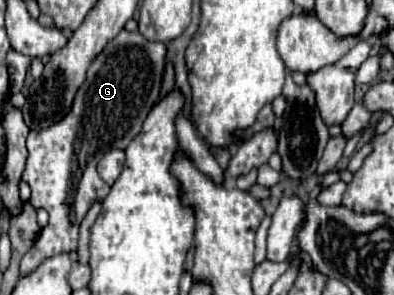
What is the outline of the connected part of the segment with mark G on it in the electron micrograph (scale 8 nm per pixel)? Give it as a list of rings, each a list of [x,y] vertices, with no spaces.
[[[122,31],[90,65],[86,83],[76,93],[70,113],[58,125],[50,125],[50,129],[42,133],[30,131],[26,141],[28,163],[24,181],[32,189],[30,203],[36,209],[46,209],[50,221],[40,231],[34,247],[24,255],[20,277],[36,271],[46,259],[76,249],[78,225],[86,217],[90,205],[101,202],[110,191],[96,173],[98,159],[112,149],[126,149],[140,133],[144,119],[158,101],[164,63],[164,43],[152,43],[138,31]]]

